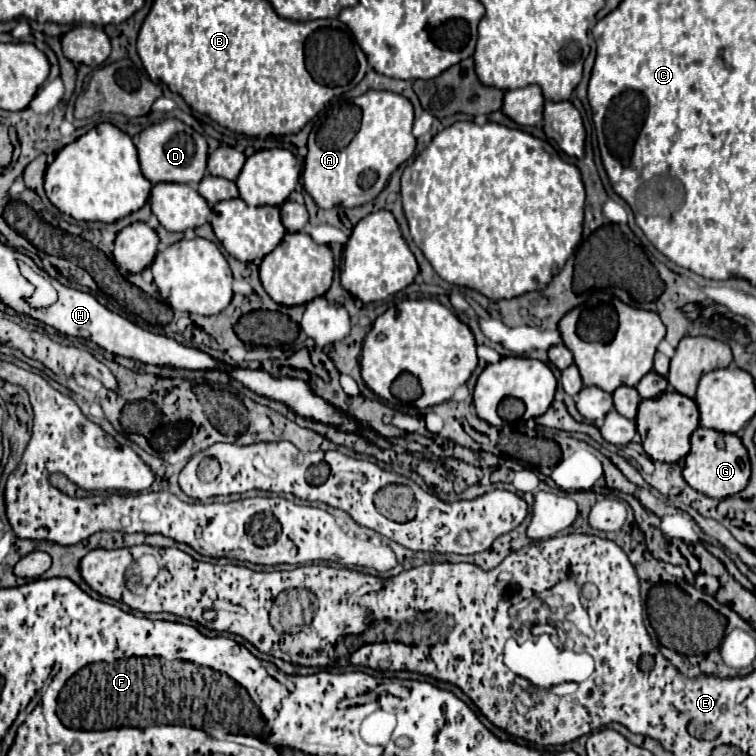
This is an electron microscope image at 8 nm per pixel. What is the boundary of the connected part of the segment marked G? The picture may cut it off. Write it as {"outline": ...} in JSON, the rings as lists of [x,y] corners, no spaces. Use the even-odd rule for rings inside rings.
{"outline":[[[698,428],[692,434],[692,448],[686,456],[686,468],[684,468],[684,480],[698,492],[710,496],[710,498],[728,498],[740,490],[746,488],[750,478],[750,460],[748,452],[742,444],[742,440],[736,434],[718,434],[716,430]],[[724,438],[726,448],[718,450],[716,440]]]}

